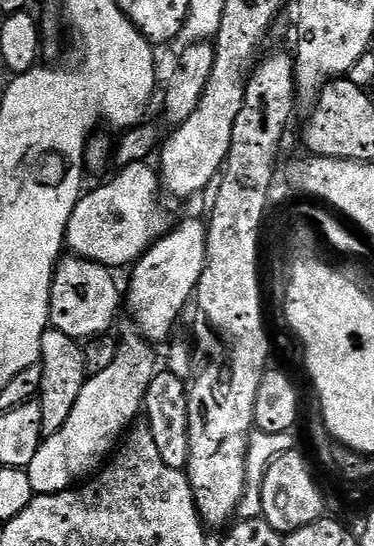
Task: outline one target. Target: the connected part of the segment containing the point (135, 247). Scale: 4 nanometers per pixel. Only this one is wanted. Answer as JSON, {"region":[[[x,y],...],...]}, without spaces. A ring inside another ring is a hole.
{"region":[[[133,162],[131,166],[123,166],[116,178],[107,186],[98,186],[94,191],[83,193],[78,199],[76,208],[72,212],[72,220],[68,220],[66,229],[65,249],[71,255],[87,258],[89,262],[99,262],[102,266],[117,268],[129,267],[138,261],[147,250],[167,233],[166,214],[162,211],[160,194],[160,174],[146,162]]]}

